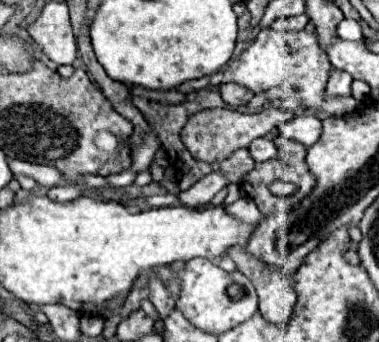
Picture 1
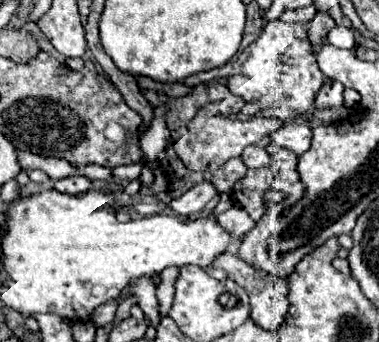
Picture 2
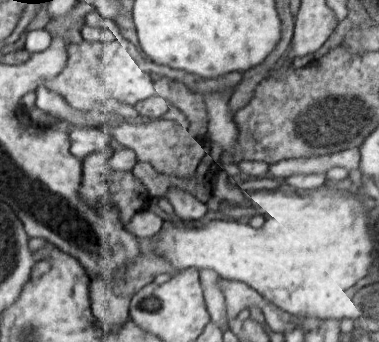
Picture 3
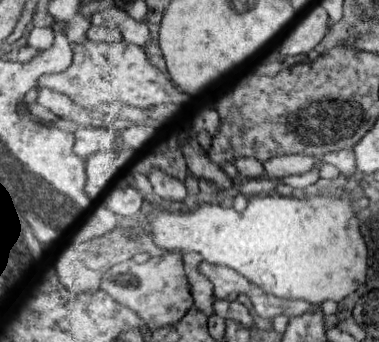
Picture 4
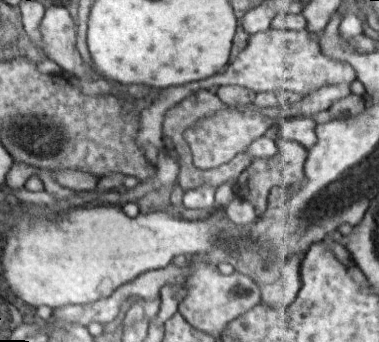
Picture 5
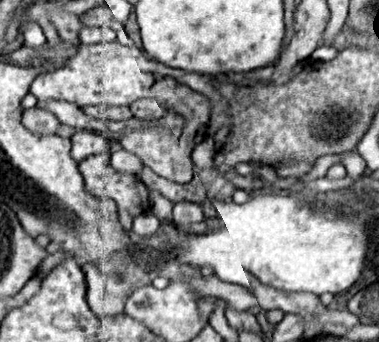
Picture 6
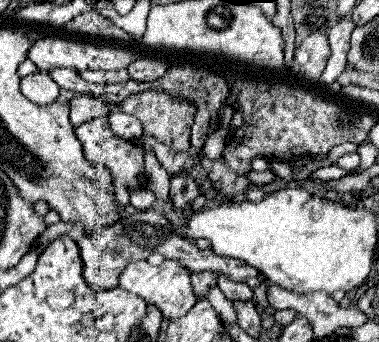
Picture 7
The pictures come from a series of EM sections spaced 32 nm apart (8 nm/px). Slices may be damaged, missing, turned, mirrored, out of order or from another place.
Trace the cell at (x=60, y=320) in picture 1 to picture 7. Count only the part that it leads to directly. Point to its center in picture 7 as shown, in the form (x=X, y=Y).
(x=299, y=335)

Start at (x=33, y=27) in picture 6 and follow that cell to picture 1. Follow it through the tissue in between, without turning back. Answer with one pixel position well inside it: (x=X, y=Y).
(x=349, y=30)

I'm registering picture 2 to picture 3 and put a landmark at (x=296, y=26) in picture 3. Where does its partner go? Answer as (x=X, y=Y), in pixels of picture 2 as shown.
(x=81, y=30)

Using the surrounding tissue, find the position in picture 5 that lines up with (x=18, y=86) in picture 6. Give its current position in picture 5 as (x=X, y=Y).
(x=367, y=73)

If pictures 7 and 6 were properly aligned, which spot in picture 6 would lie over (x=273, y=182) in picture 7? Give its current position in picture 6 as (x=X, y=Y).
(x=261, y=189)

